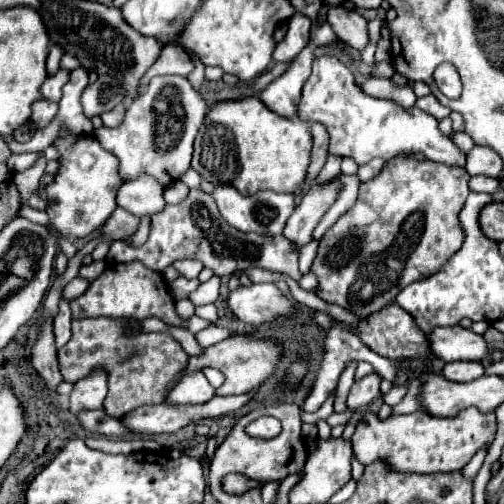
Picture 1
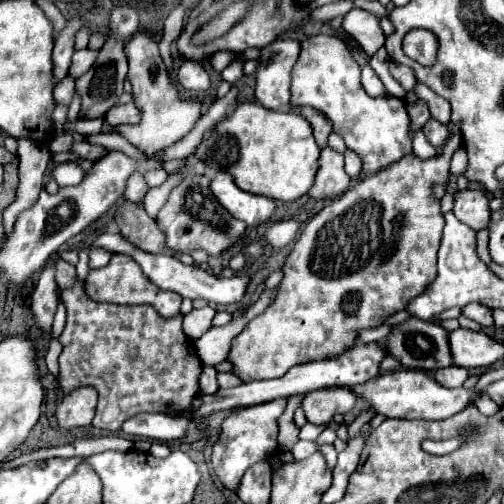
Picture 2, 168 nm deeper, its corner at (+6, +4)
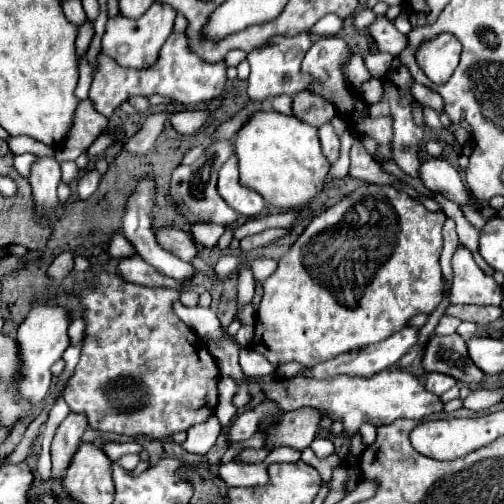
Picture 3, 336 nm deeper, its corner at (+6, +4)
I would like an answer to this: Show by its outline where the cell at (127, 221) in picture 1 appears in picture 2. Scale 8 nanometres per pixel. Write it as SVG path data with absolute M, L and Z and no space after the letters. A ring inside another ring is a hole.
M122 204L116 214L116 224L120 228L120 234L126 236L134 246L152 254L176 256L174 250L168 250L168 246L164 246L164 232L156 226L156 220L150 218L142 206Z

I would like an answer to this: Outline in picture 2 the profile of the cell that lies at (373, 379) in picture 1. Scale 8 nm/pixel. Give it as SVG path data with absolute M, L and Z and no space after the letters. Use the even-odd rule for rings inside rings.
M324 388L308 392L302 410L306 416L306 422L328 426L334 418L334 414L346 414L356 404L356 396L348 388Z

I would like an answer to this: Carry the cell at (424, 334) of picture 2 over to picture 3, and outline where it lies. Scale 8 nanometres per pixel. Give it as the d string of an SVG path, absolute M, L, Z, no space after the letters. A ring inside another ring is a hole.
M432 334L424 346L422 368L426 372L442 372L466 384L482 382L484 374L468 358L466 342L460 334L438 336Z

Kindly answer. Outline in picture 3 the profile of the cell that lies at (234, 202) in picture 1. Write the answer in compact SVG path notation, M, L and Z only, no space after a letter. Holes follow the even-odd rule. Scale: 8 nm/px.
M236 156L228 158L228 162L224 162L224 166L220 168L218 194L224 198L224 202L230 208L234 208L238 214L242 214L246 218L260 216L266 206L264 198L260 194L256 194L254 190L248 190L246 186L240 184Z

